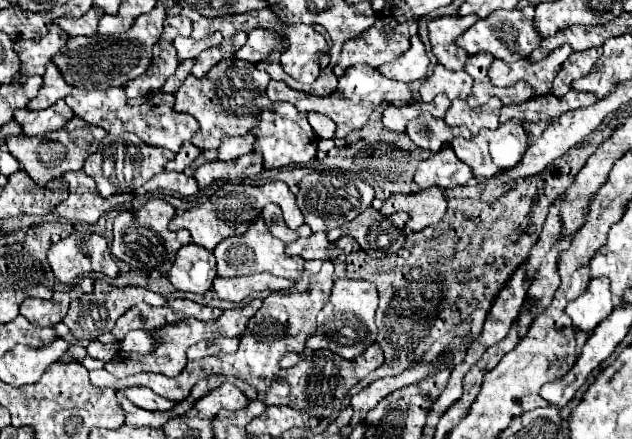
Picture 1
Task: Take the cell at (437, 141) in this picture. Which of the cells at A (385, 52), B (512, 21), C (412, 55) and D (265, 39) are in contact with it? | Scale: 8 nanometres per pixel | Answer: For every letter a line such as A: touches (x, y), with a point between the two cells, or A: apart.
A: apart
B: apart
C: apart
D: apart

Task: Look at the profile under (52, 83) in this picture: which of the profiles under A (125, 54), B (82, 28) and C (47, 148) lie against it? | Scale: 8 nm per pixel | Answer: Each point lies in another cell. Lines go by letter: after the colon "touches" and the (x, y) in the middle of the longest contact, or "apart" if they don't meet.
A: touches (61, 74)
B: apart
C: apart

